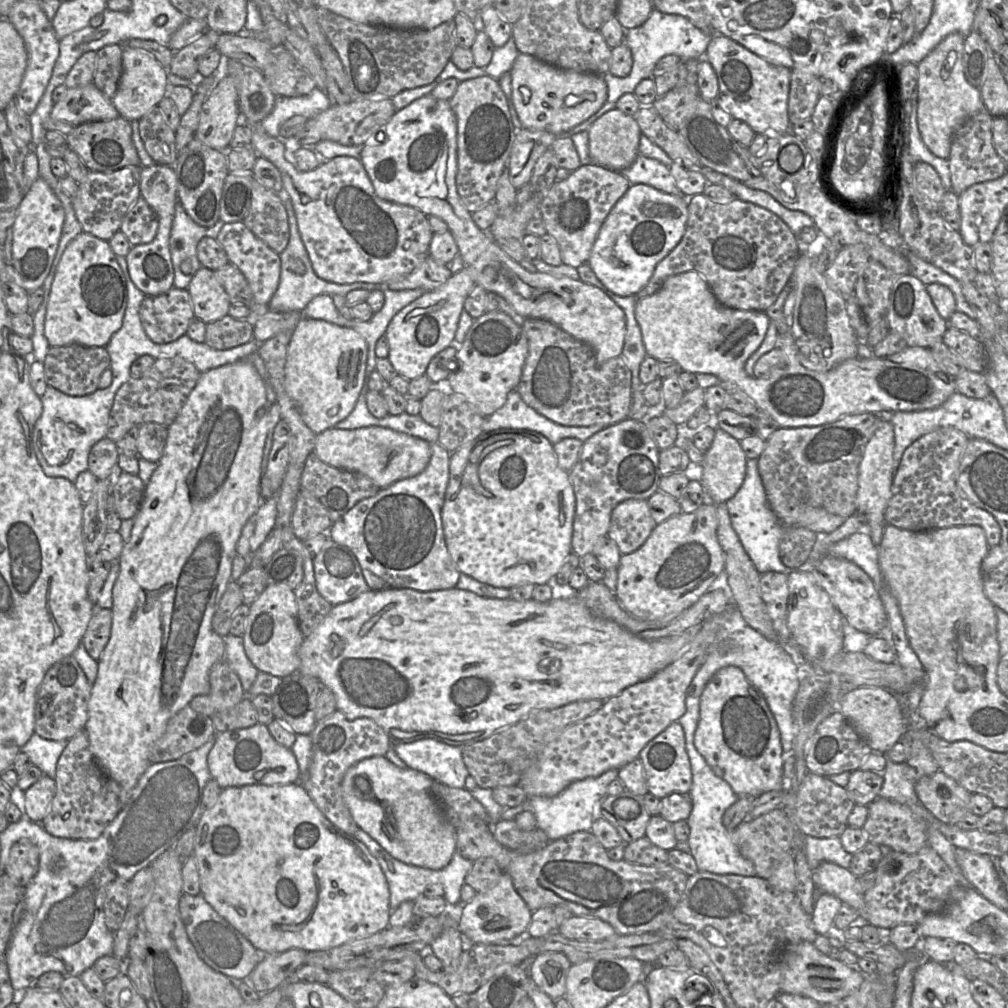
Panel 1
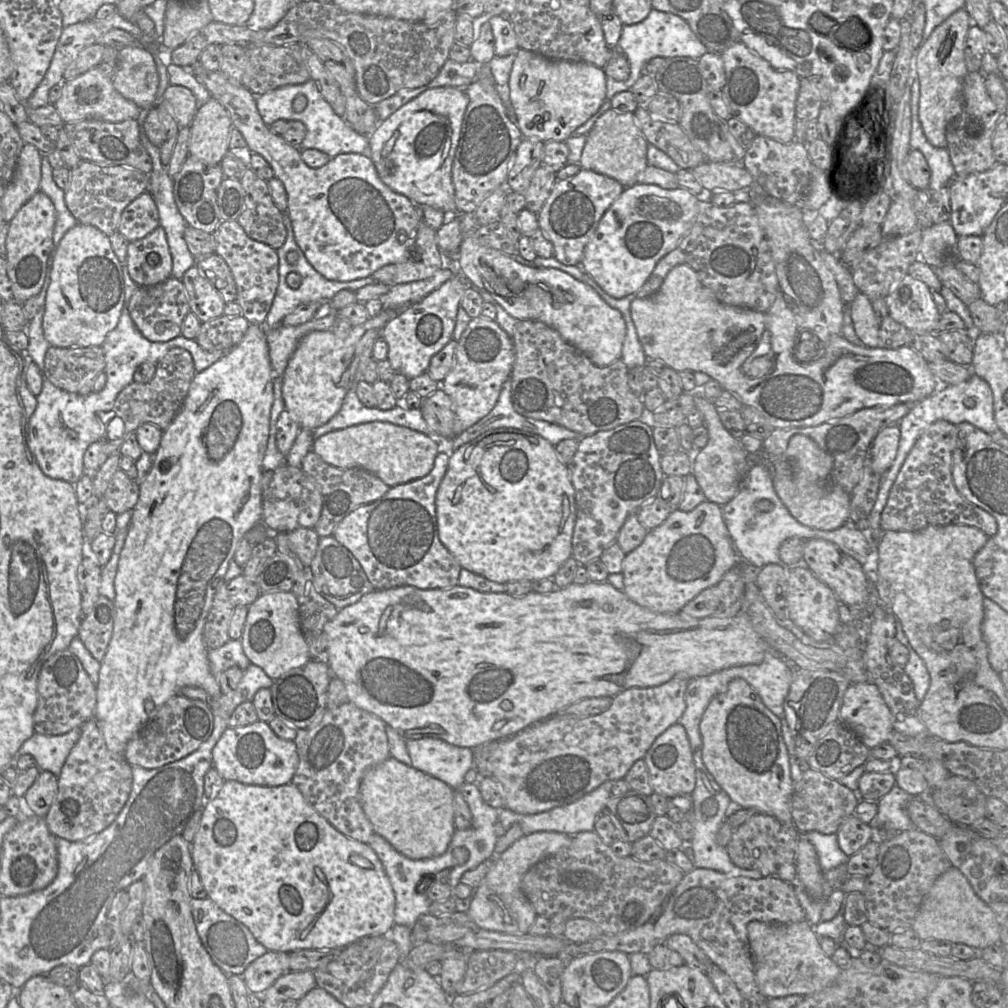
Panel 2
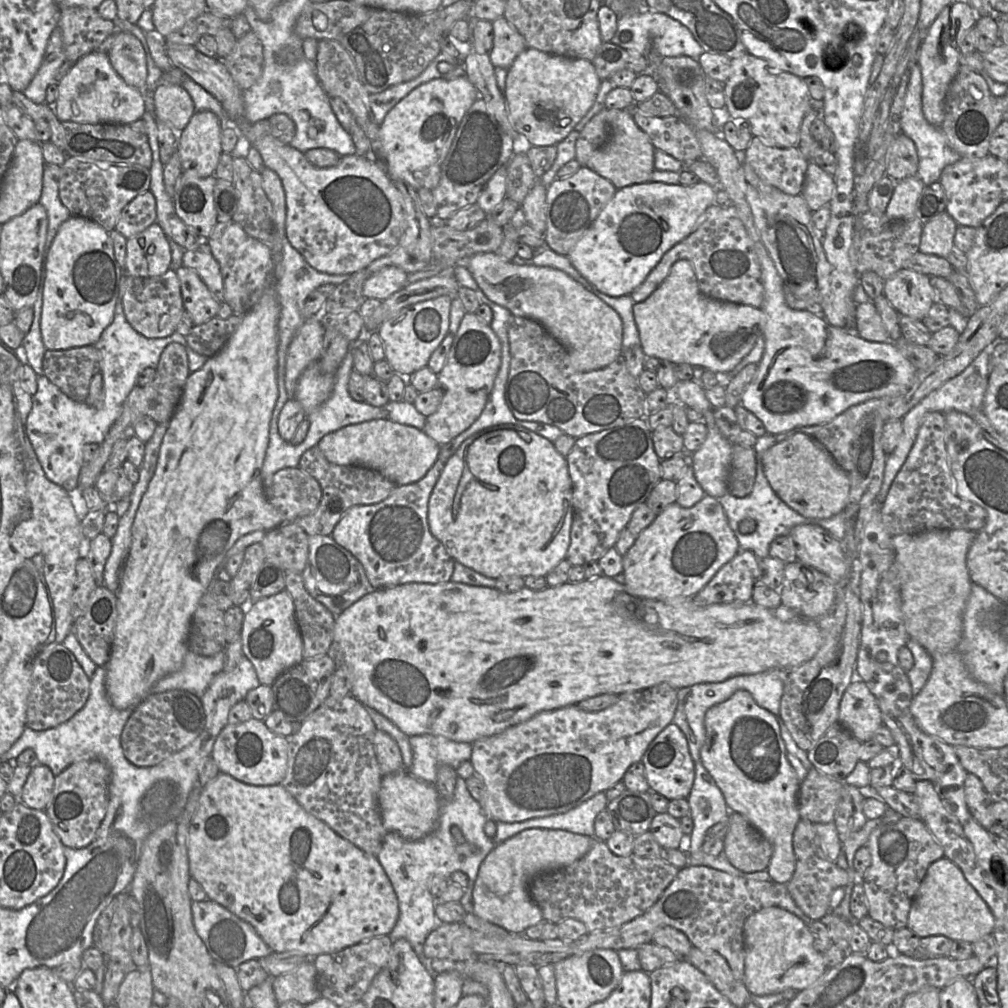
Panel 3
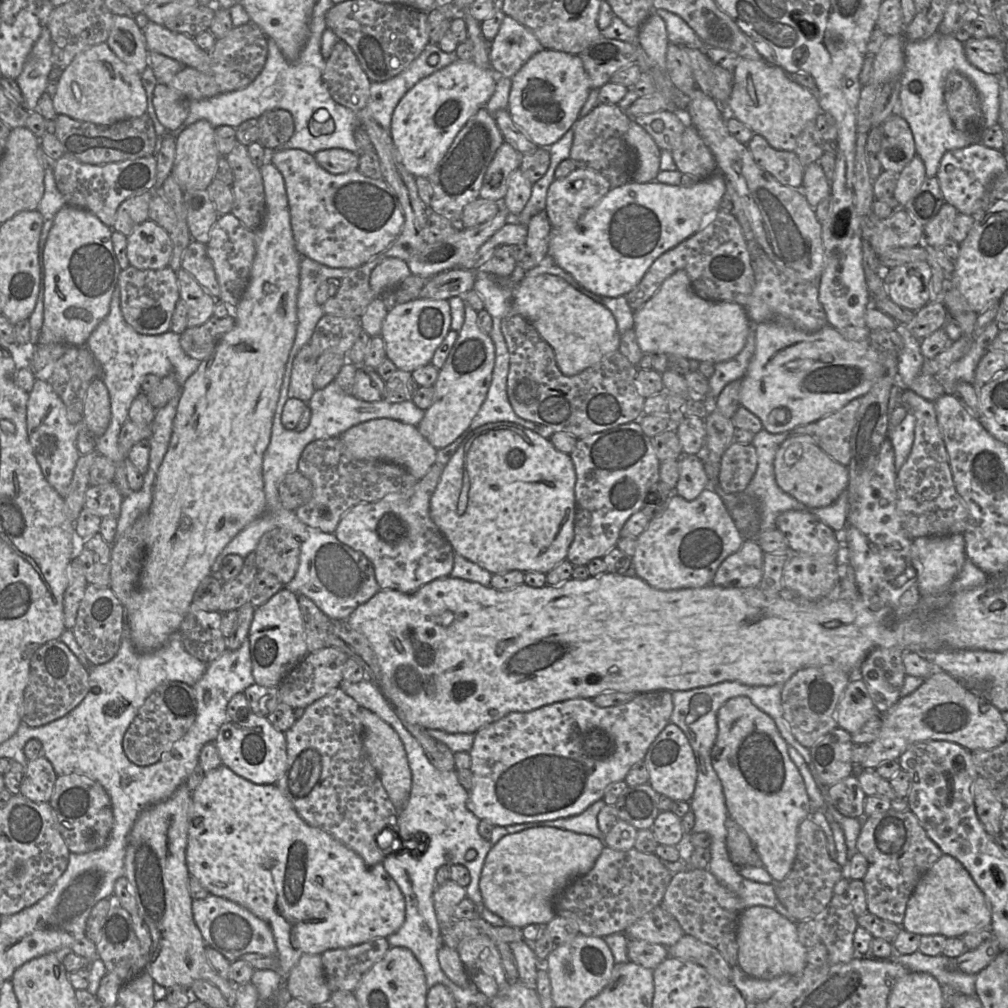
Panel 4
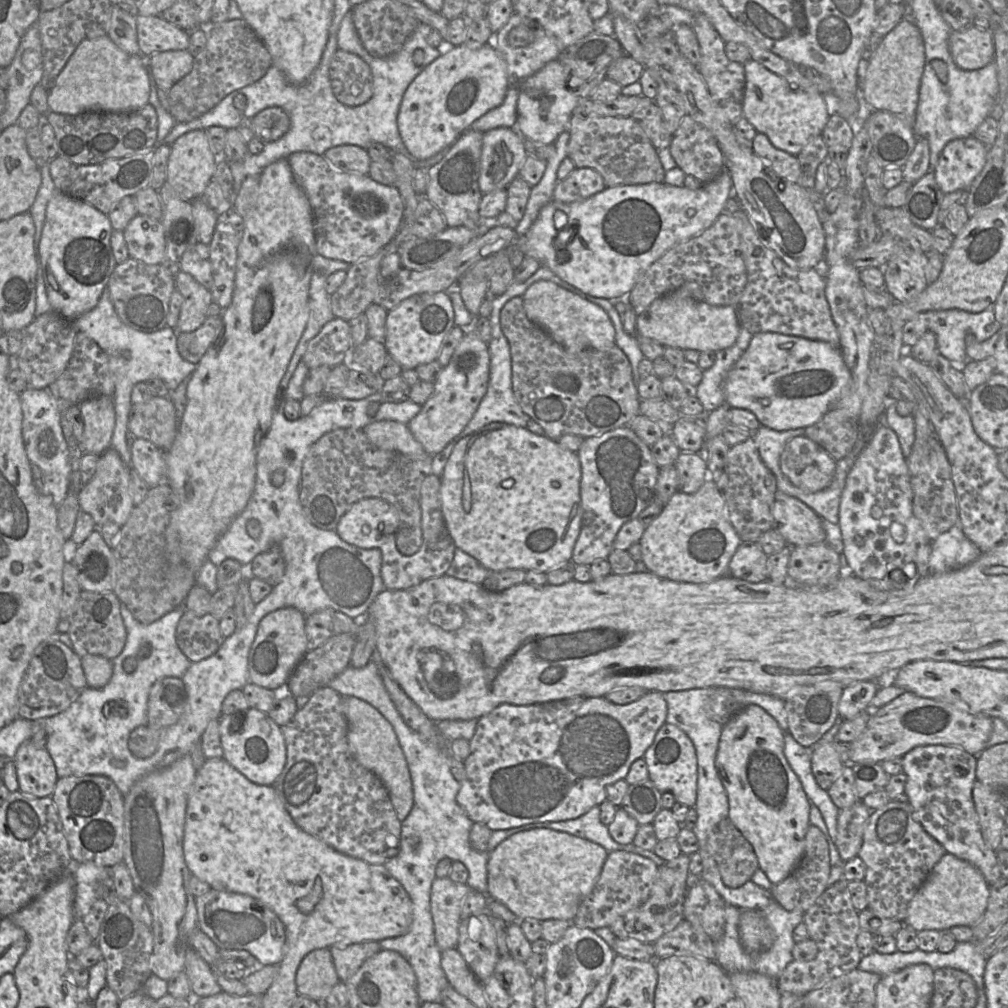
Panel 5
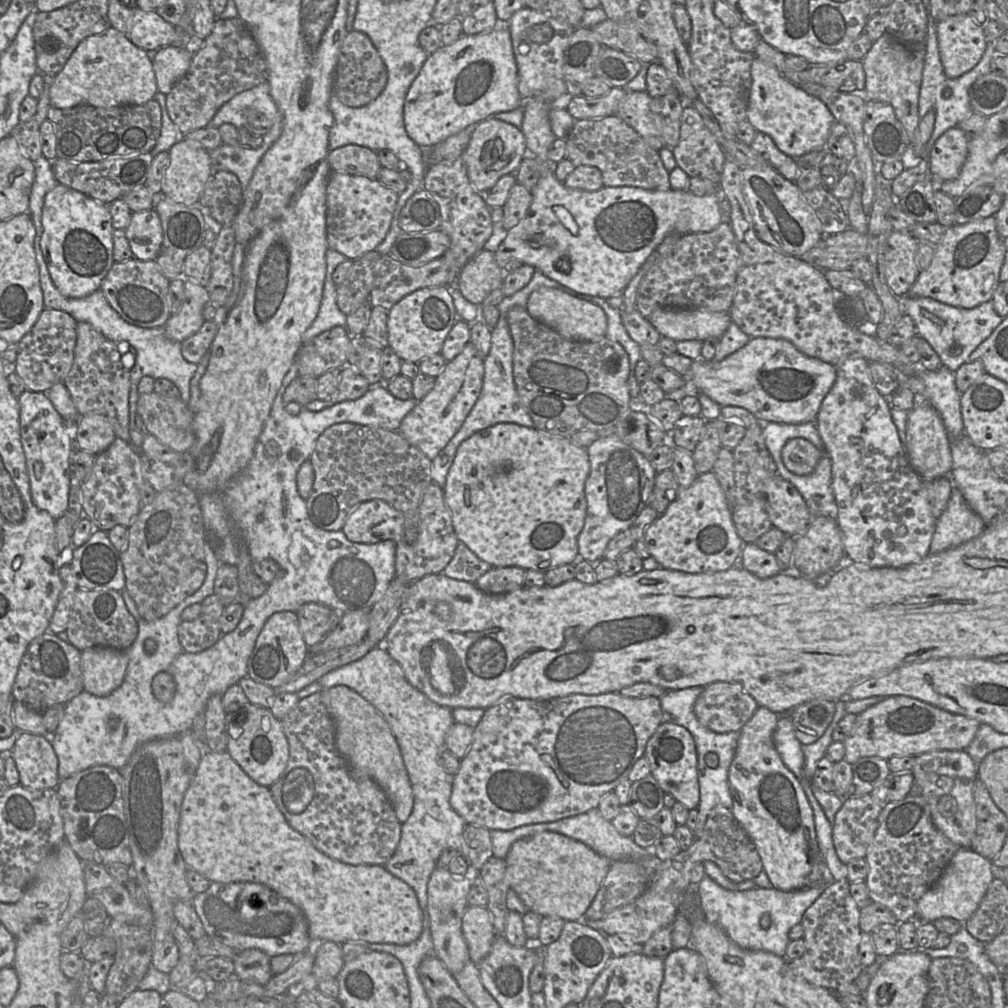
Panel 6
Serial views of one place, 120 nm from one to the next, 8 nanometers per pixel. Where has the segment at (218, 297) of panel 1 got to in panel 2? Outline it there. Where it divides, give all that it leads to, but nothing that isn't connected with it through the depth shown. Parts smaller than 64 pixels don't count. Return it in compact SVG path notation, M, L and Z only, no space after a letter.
M194 265L182 277L190 311L201 323L223 315L225 302L214 285Z

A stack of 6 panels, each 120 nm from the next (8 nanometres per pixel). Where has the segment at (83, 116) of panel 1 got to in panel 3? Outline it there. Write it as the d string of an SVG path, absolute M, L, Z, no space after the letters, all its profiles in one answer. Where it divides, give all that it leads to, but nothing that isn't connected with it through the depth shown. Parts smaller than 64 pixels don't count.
M93 51L79 59L61 80L53 110L60 122L130 124L142 119L145 102L141 91L127 85L113 69L108 54Z

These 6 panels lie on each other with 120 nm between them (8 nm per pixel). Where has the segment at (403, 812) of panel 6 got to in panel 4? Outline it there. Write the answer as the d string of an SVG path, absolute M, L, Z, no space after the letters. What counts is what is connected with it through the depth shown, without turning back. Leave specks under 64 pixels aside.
M360 707L360 718L363 724L363 746L369 762L380 778L390 801L401 810L408 802L412 787L412 773L404 745L397 732L375 713Z

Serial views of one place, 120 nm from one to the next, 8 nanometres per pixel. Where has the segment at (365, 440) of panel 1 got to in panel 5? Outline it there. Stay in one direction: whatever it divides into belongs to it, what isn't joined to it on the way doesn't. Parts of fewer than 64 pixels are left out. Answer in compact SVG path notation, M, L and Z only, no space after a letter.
M381 420L363 429L369 441L383 450L395 451L411 458L425 458L428 455L414 438L407 425L397 421Z

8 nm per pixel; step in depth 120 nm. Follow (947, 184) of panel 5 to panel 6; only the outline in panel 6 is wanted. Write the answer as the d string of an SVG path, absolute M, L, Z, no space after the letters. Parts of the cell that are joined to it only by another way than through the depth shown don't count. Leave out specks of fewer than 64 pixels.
M958 126L946 130L928 154L929 173L938 181L958 177L968 154L971 135Z

